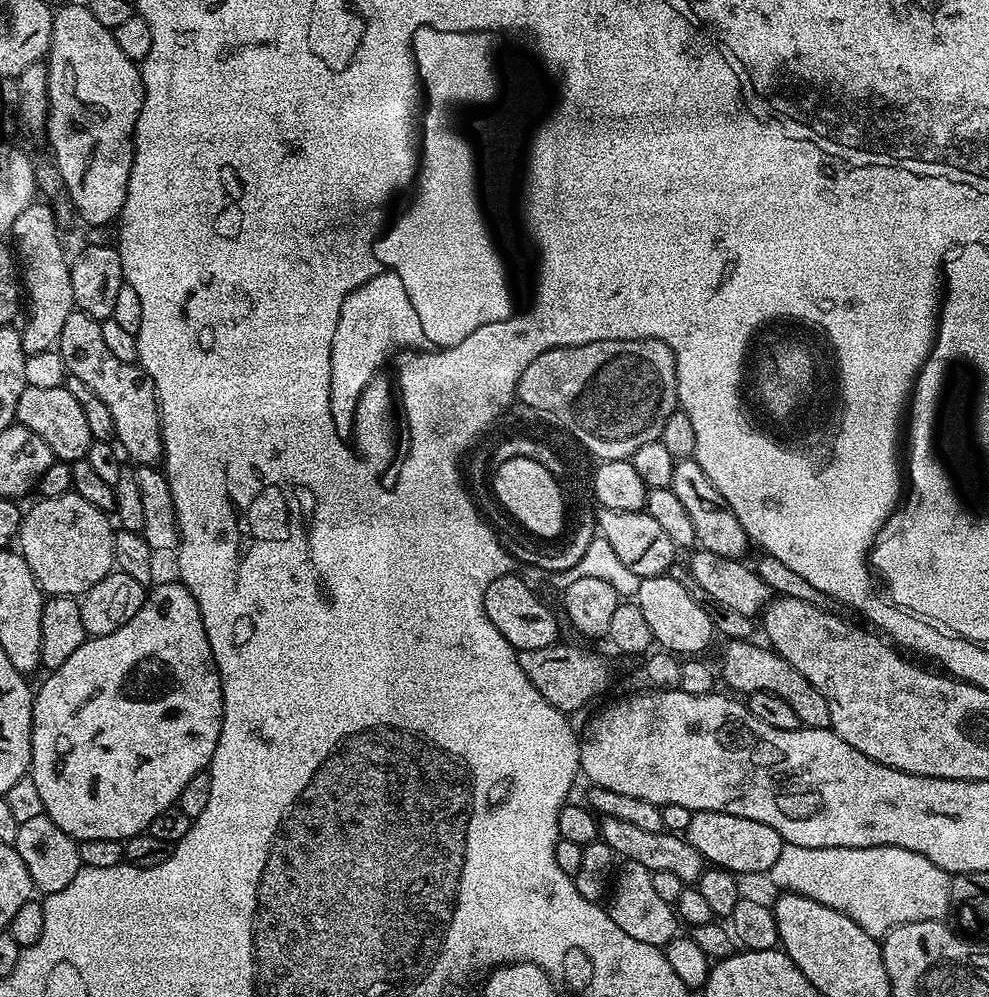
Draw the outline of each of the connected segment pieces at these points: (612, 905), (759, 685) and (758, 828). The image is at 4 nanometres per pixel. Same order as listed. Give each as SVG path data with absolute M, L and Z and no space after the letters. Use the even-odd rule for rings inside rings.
M624 860L615 871L606 902L606 916L612 925L621 927L627 937L652 947L663 948L680 930L680 920L673 907L655 892L652 872L633 860Z
M730 640L723 646L725 647L724 657L720 660L721 669L719 668L719 671L722 673L723 683L725 680L733 688L731 689L733 693L769 692L782 698L782 702L786 702L786 706L790 706L790 710L798 714L803 727L832 727L830 706L826 698L822 698L822 694L818 694L818 690L814 690L814 686L810 686L810 682L806 682L806 678L802 678L802 674L798 674L798 670L794 670L790 662L786 662L786 658L772 651L771 647L759 648L752 640ZM722 671L724 671L724 676Z
M693 812L690 826L682 833L685 840L698 854L704 856L709 865L724 868L727 872L743 874L743 872L771 873L778 854L782 854L784 839L774 830L774 826L766 826L766 822L754 822L754 818L738 818L734 814L721 812Z

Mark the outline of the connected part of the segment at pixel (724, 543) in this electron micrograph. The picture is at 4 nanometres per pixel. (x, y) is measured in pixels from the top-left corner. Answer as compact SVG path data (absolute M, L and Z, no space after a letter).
M695 458L677 460L674 474L670 474L670 488L678 497L678 502L682 502L686 514L690 514L690 526L700 548L710 550L710 554L722 554L722 558L734 558L739 561L745 559L748 543L750 544L748 530L742 526L732 507L725 502L724 496L718 494L710 478L706 478L702 466L698 466Z

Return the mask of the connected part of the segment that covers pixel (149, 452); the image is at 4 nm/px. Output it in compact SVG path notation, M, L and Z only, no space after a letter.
M73 310L63 323L58 343L60 360L64 363L65 373L78 378L106 402L110 415L114 417L115 443L128 456L133 465L156 466L163 461L164 443L160 433L160 407L156 401L154 382L144 372L139 363L118 362L110 354L105 340L102 339L102 326L90 314Z

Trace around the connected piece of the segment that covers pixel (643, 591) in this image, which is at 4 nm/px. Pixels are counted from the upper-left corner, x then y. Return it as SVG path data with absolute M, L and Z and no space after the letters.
M675 575L645 576L640 581L640 588L634 597L642 615L650 625L652 639L661 649L677 654L704 654L708 643L714 637L710 614L690 598L690 590L682 586Z

